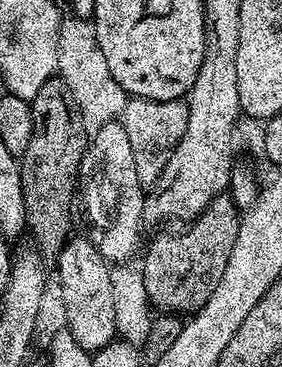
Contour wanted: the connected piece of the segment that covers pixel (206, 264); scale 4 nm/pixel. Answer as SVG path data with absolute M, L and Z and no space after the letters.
M230 193L220 194L196 218L179 228L183 230L176 234L159 234L148 246L146 243L141 271L148 300L156 311L190 316L201 309L209 296L213 296L213 288L221 284L221 272L225 272L225 264L229 264L229 252L233 252L233 243L237 240L240 217L241 211L231 199Z

